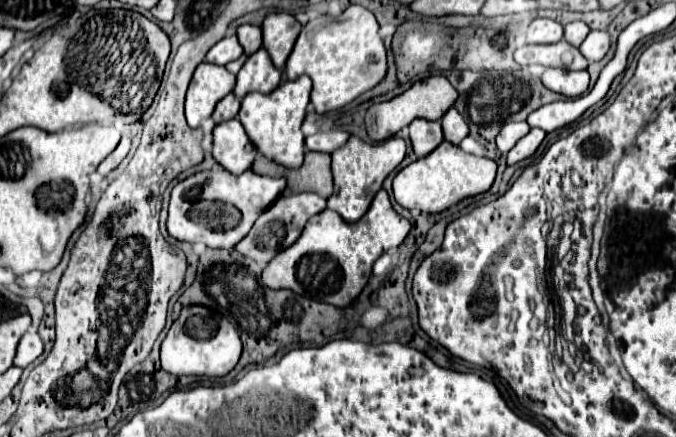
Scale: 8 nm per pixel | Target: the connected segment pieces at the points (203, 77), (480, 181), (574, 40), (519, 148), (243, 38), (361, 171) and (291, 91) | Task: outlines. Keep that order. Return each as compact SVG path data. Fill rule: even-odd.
M200 63L194 71L194 77L186 95L186 121L190 127L200 127L204 119L208 119L216 107L216 103L232 93L236 85L236 75L232 75L226 67Z
M442 141L428 157L404 167L394 177L394 199L406 209L420 209L424 213L442 213L466 197L488 191L496 177L496 163L486 157L464 153L460 147Z
M574 21L574 23L568 23L566 27L563 25L563 38L574 47L580 47L580 43L586 39L588 33L590 29L584 21Z
M530 129L530 133L524 135L524 137L508 151L506 163L508 163L508 165L514 165L514 163L518 163L518 161L522 161L522 159L528 159L530 155L534 155L534 151L540 147L544 135L546 135L546 133L544 133L542 129Z
M240 25L238 27L238 41L244 47L244 53L252 55L262 47L262 29L256 25Z
M350 137L348 143L331 153L331 170L334 173L334 193L328 199L328 209L336 211L346 223L358 221L370 207L374 195L382 187L382 181L394 171L406 155L406 143L400 137L390 137L379 143L366 143L358 137Z
M302 75L294 81L282 81L272 93L250 93L242 99L242 109L238 113L240 123L246 129L248 139L252 145L270 161L298 169L304 159L304 135L300 131L300 125L306 115L306 105L310 103L310 77Z

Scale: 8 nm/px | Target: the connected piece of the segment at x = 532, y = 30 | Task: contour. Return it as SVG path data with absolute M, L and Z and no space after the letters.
M534 19L526 33L526 43L556 43L562 39L562 25L554 19Z

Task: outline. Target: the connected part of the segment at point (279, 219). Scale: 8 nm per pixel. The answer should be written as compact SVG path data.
M298 193L298 195L290 195L290 197L280 197L276 199L254 223L254 227L250 229L250 233L234 247L238 253L242 253L248 259L254 259L260 267L268 265L280 251L288 249L302 233L306 221L324 211L326 209L326 199L318 197L316 193Z

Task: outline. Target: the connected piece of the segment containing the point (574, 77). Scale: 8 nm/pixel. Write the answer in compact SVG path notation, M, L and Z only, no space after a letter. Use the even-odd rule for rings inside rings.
M546 69L542 83L564 97L578 97L588 89L588 71L568 71L568 69Z

